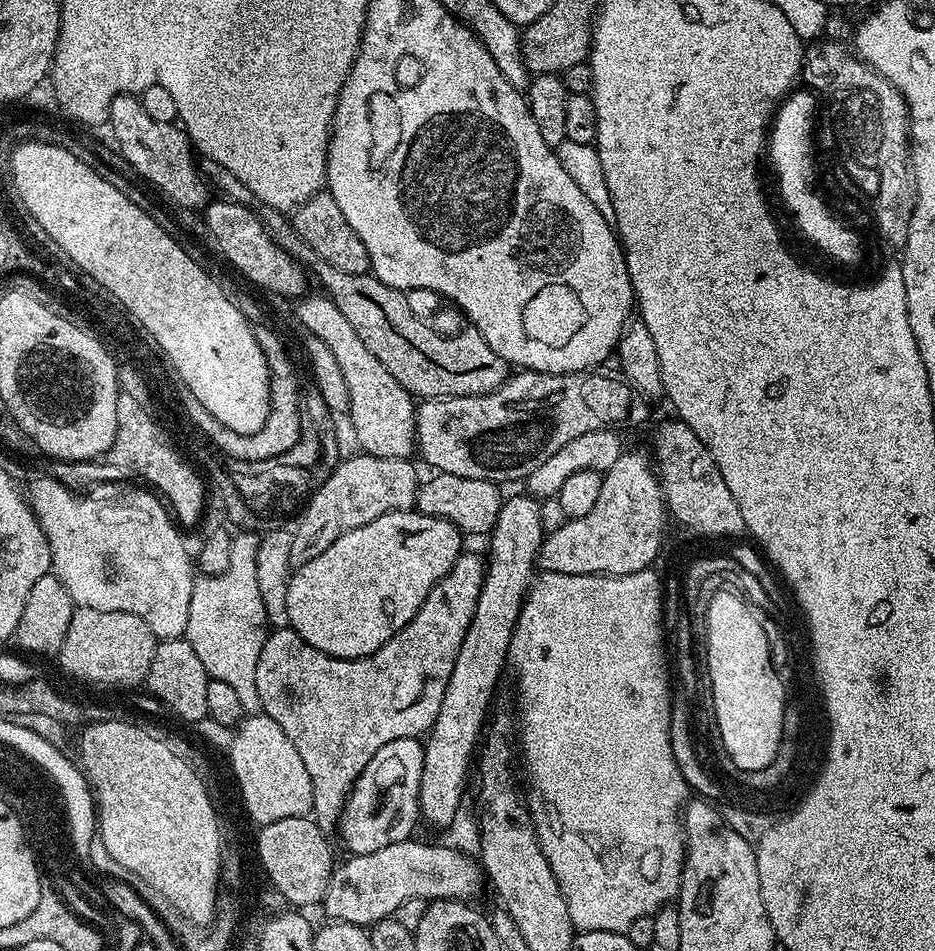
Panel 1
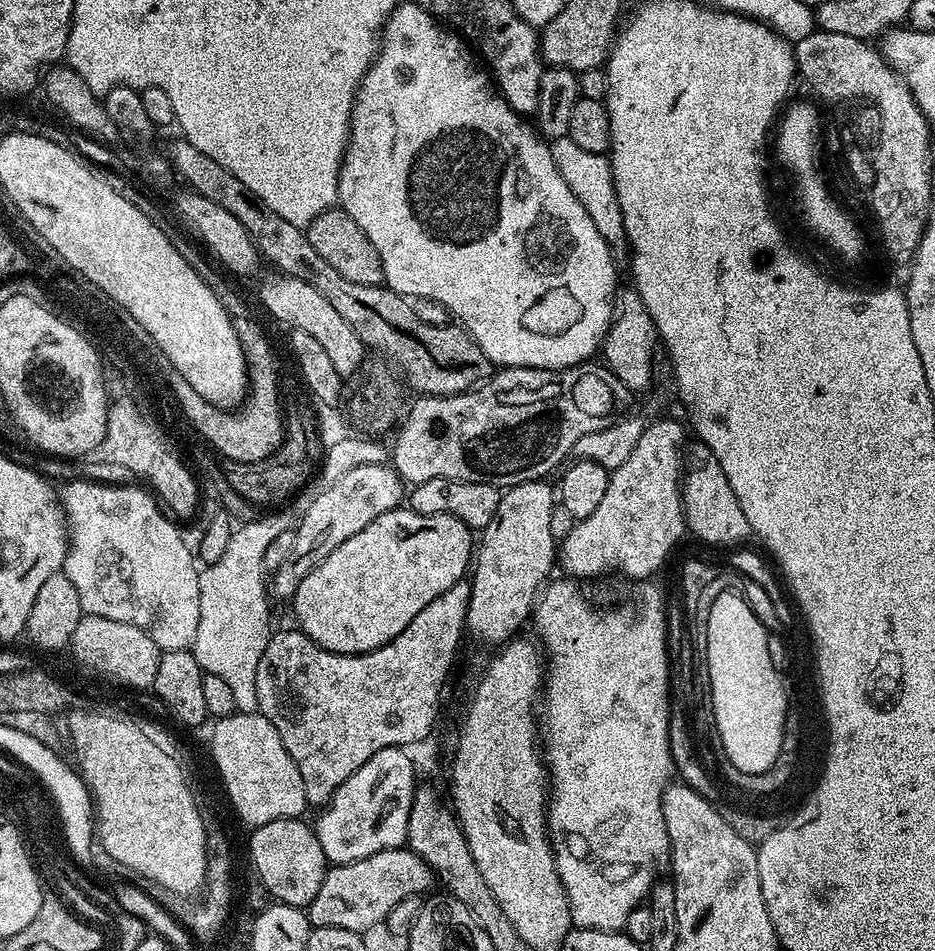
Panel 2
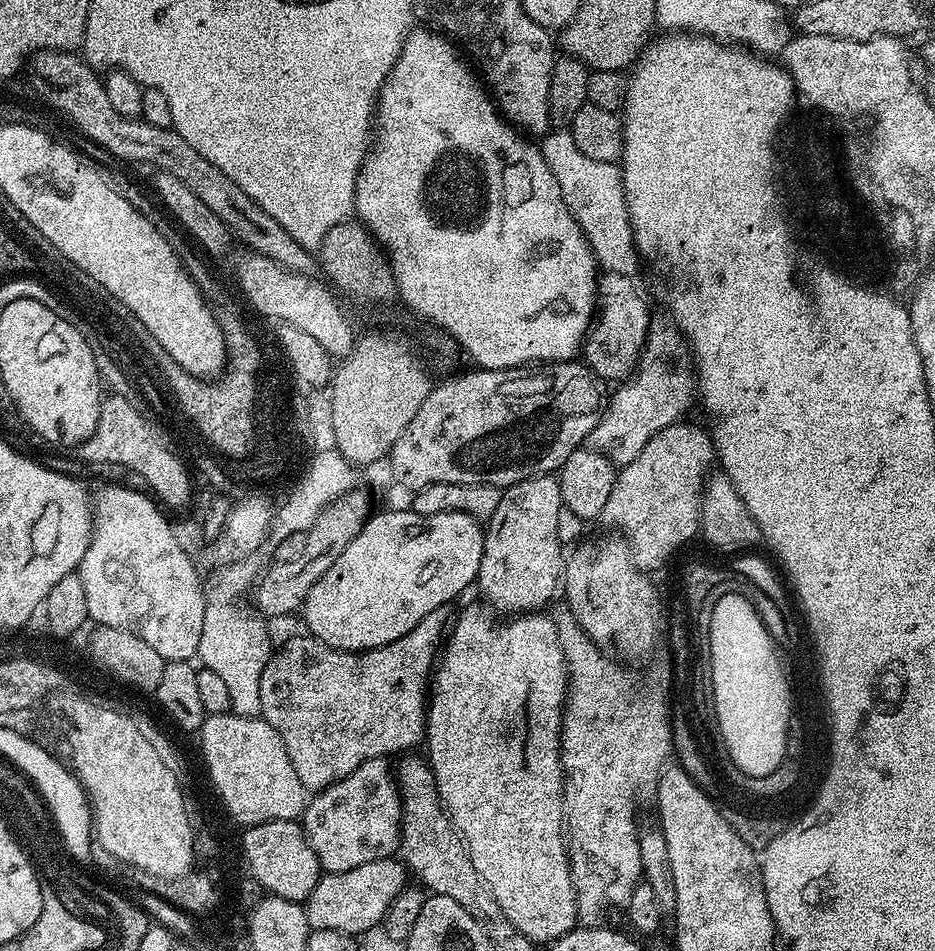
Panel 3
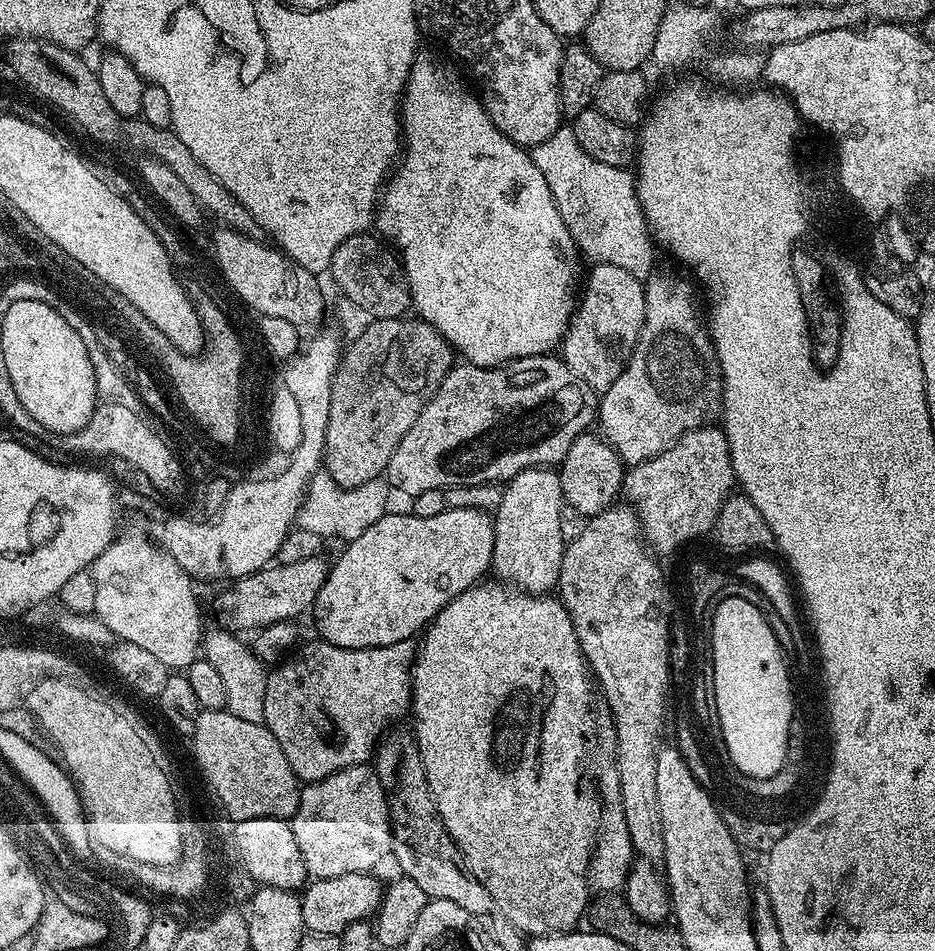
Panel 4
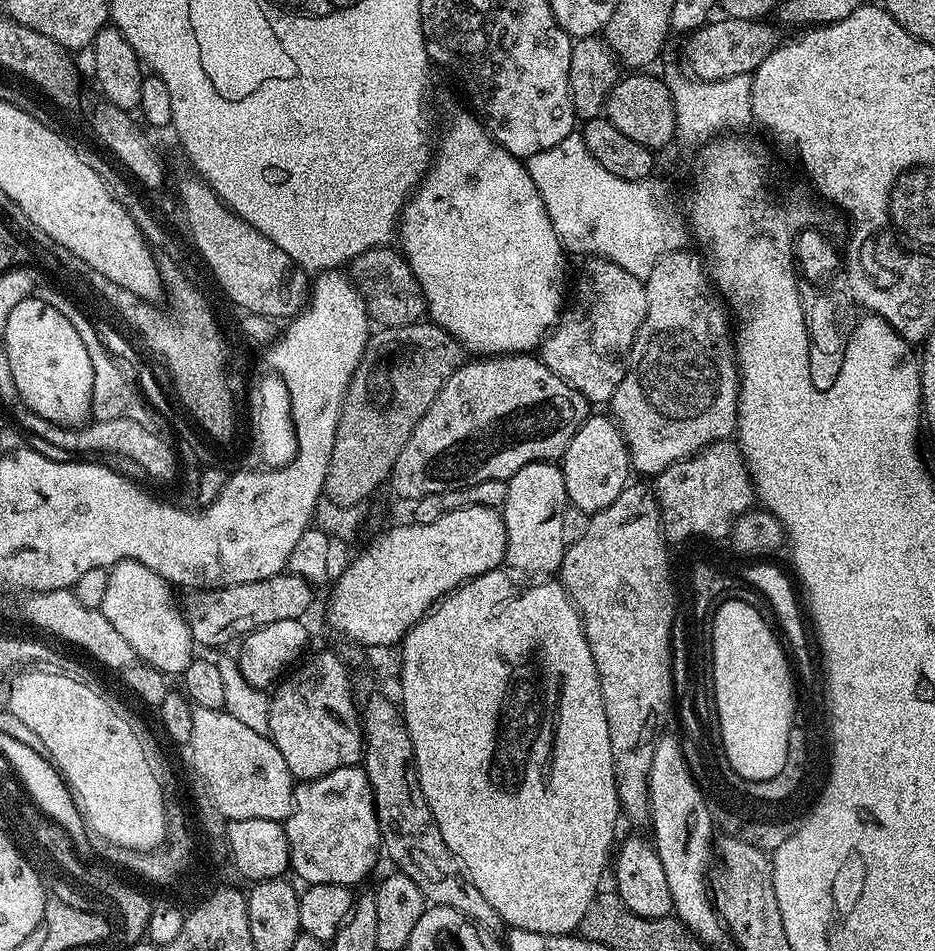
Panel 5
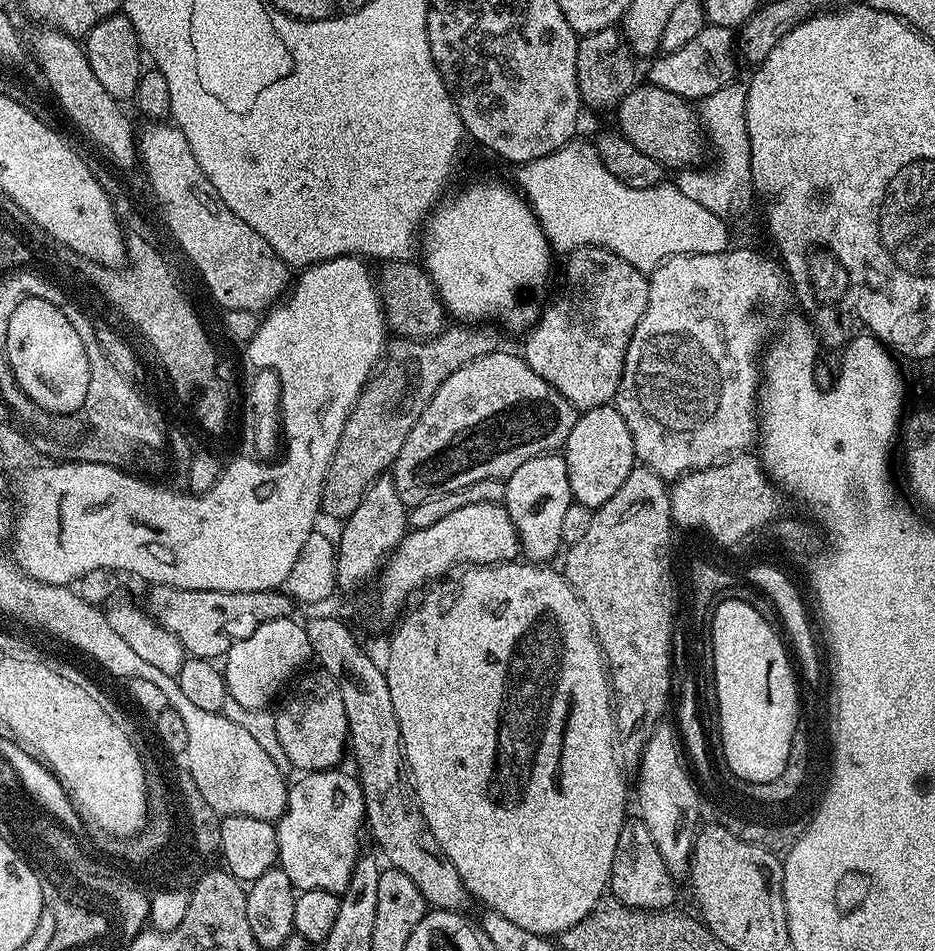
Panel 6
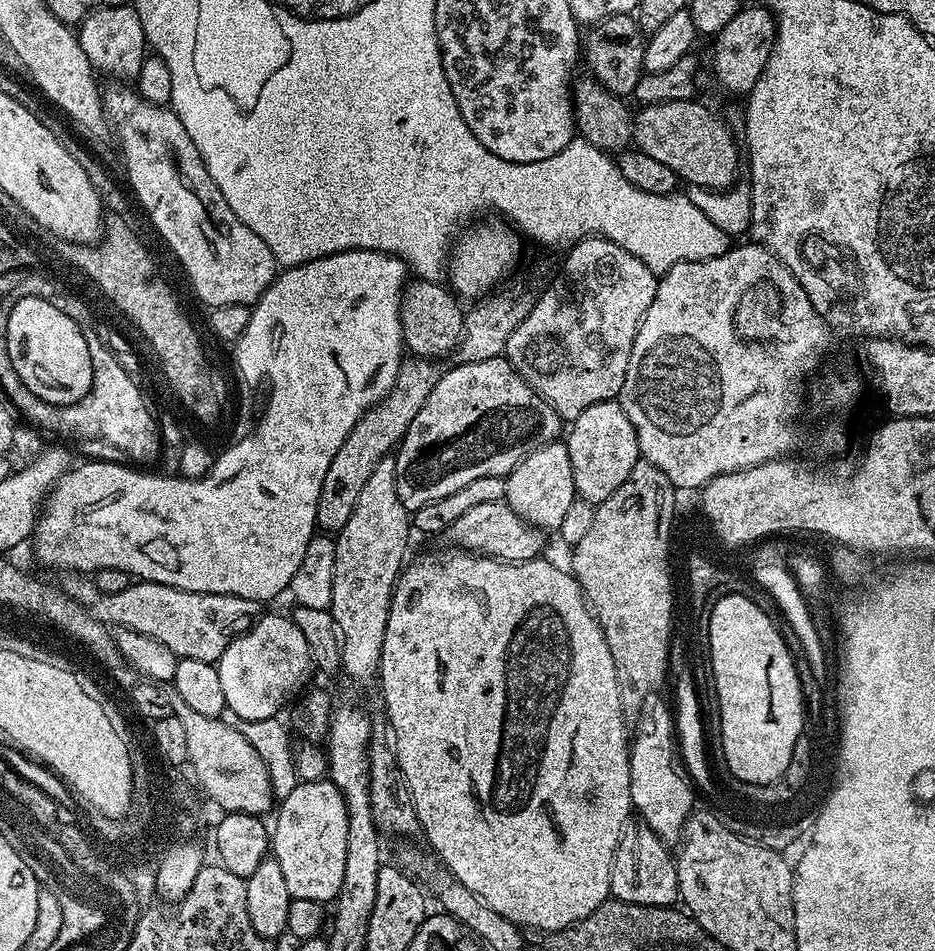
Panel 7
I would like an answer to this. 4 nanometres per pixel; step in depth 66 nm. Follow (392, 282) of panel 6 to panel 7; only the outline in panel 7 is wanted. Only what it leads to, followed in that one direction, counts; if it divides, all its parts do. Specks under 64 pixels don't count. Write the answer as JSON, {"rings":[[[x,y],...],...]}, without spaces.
{"rings":[[[413,279],[400,297],[400,325],[405,349],[416,358],[437,358],[447,352],[448,355],[455,353],[464,329],[465,309],[460,308],[459,303],[461,301],[443,283]]]}

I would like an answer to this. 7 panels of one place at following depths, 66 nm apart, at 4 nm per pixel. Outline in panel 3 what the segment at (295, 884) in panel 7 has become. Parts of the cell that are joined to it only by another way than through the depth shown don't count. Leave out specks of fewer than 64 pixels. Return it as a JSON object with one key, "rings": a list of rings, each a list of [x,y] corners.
{"rings":[[[392,750],[370,754],[358,770],[330,786],[307,809],[308,835],[328,868],[345,868],[401,847],[407,789],[406,775],[400,770],[396,756]]]}

